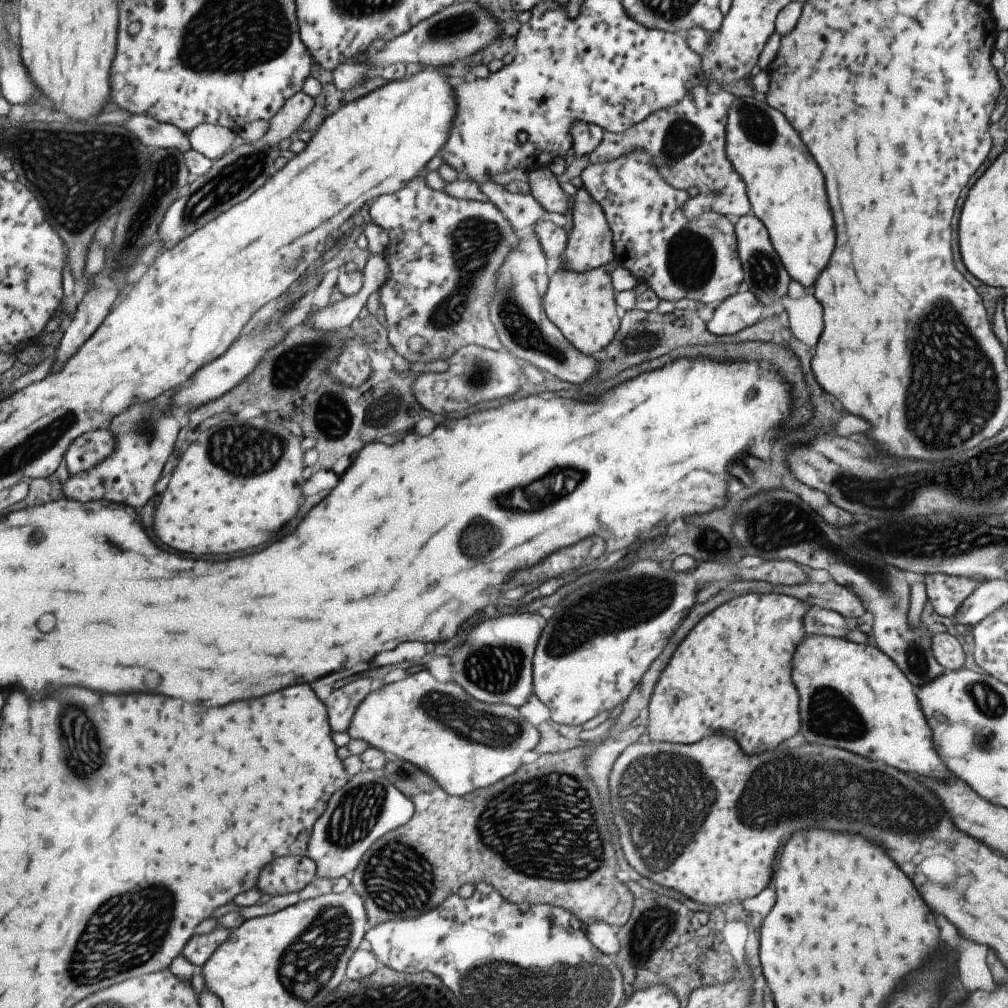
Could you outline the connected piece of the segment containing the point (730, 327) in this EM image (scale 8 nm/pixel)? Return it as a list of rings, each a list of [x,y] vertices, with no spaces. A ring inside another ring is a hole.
[[[749,291],[735,293],[715,306],[712,318],[706,322],[706,329],[717,336],[732,335],[759,322],[765,313],[765,308]]]

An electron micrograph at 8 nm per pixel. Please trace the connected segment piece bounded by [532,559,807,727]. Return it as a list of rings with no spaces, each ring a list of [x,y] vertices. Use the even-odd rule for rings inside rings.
[[[646,559],[633,562],[631,566],[619,569],[619,572],[607,572],[603,578],[563,598],[557,604],[553,618],[549,618],[549,622],[545,624],[532,656],[532,692],[546,707],[549,722],[574,727],[587,722],[603,710],[611,711],[619,702],[623,702],[651,661],[661,652],[666,640],[679,626],[680,620],[695,604],[695,593],[711,582],[721,585],[739,579],[763,581],[772,585],[799,585],[807,581],[807,572],[790,560],[769,560],[752,568],[698,562],[693,571],[677,574],[671,569],[663,570],[659,563]]]

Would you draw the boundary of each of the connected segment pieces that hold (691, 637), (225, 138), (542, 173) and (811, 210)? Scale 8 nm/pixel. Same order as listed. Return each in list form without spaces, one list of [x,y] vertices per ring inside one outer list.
[[[773,593],[763,594],[746,594],[738,596],[721,603],[717,608],[709,611],[689,632],[683,637],[683,640],[677,645],[677,648],[671,653],[671,658],[667,662],[667,666],[659,673],[655,681],[651,696],[649,697],[646,712],[643,715],[642,721],[646,728],[648,737],[651,742],[666,742],[666,743],[681,743],[691,744],[703,736],[711,736],[711,734],[729,734],[737,746],[743,750],[744,754],[757,754],[763,751],[771,751],[773,748],[791,738],[799,730],[800,714],[798,711],[798,694],[795,690],[794,684],[791,682],[789,674],[790,660],[792,652],[795,650],[797,644],[806,635],[801,627],[801,616],[810,609],[795,599],[785,595],[778,595]]]
[[[203,123],[186,133],[186,136],[191,149],[213,161],[231,150],[236,133],[220,125]]]
[[[549,167],[530,169],[526,172],[528,190],[533,200],[547,213],[563,214],[567,210],[567,195],[561,191]]]
[[[737,88],[734,101],[726,112],[724,155],[731,168],[741,177],[751,212],[763,223],[771,246],[785,272],[801,286],[811,286],[815,276],[825,268],[833,250],[833,220],[827,208],[823,176],[809,156],[807,148],[793,132],[785,117],[766,102],[757,101],[742,88]]]

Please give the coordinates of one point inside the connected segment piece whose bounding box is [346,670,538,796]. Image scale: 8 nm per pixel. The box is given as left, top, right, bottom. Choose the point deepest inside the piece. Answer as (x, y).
(462, 744)

